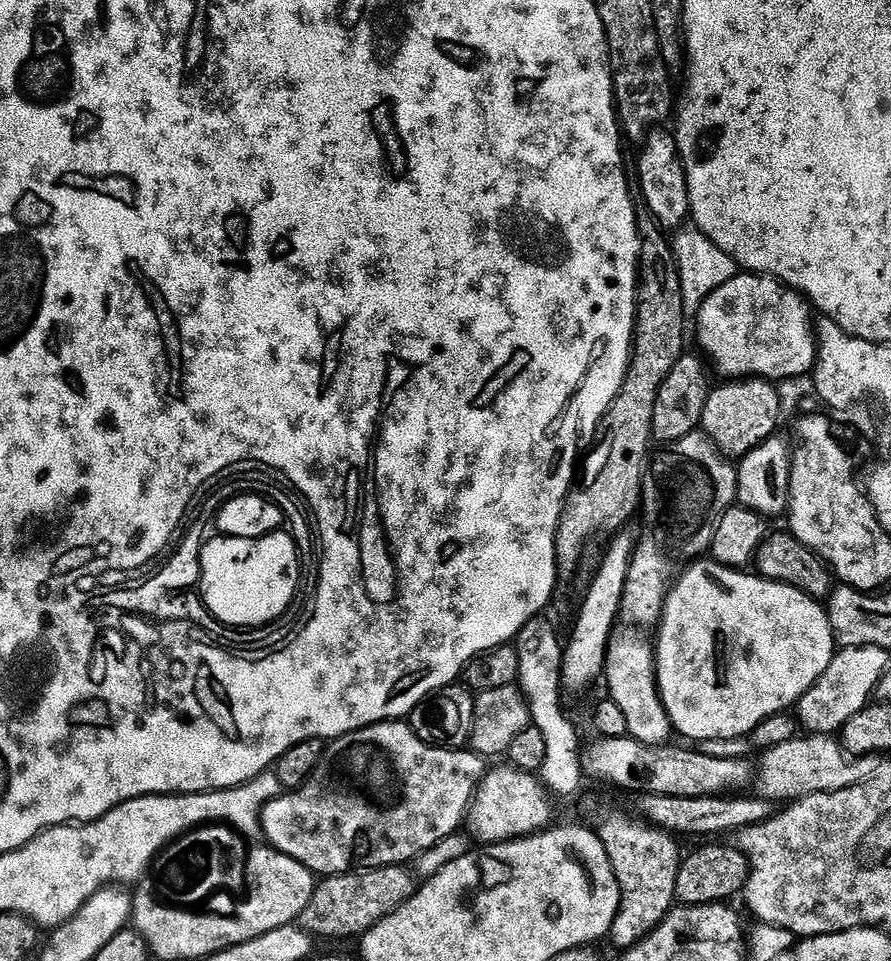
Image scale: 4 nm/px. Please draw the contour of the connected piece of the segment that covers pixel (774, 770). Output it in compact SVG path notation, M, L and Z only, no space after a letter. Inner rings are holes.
M800 734L795 739L782 742L767 749L758 762L758 771L754 776L754 788L761 797L771 802L791 802L801 796L815 792L833 792L855 784L861 779L859 772L852 764L847 764L846 753L831 735Z

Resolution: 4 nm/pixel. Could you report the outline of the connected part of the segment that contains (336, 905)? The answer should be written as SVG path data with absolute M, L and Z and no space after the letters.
M387 864L381 868L361 868L343 872L340 876L321 879L316 885L316 893L310 898L306 910L302 910L299 927L313 937L356 936L374 927L395 908L400 908L416 893L418 880L408 873L402 864Z

